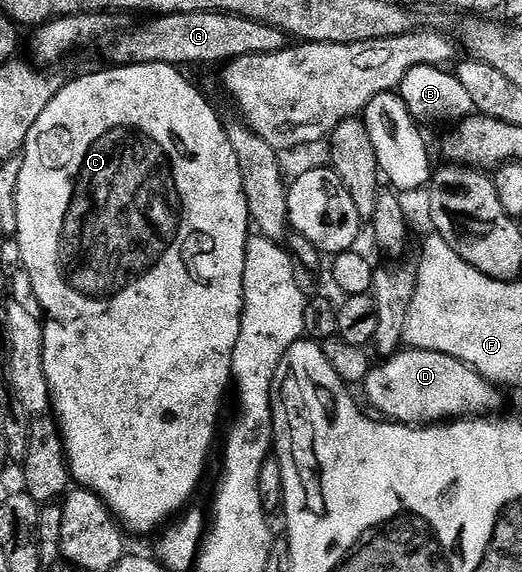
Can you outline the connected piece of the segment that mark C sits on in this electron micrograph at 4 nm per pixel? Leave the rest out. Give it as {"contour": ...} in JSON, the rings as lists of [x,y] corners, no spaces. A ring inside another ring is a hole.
{"contour":[[[132,63],[129,65],[111,66],[111,71],[94,71],[91,75],[82,75],[79,79],[63,82],[61,89],[48,101],[48,109],[40,113],[36,125],[32,125],[32,133],[28,133],[28,141],[21,152],[22,168],[20,169],[20,185],[16,189],[16,210],[19,229],[16,240],[20,245],[24,275],[27,275],[28,286],[38,299],[38,307],[44,316],[44,377],[48,377],[48,389],[52,404],[52,415],[62,432],[62,443],[66,446],[66,462],[70,465],[70,478],[79,488],[96,493],[106,503],[114,518],[131,536],[153,536],[159,529],[165,528],[179,513],[191,506],[190,498],[198,491],[202,483],[202,474],[206,471],[206,458],[210,455],[210,446],[214,443],[214,434],[218,431],[218,414],[222,411],[222,398],[226,395],[226,387],[231,386],[232,353],[236,349],[236,337],[240,337],[242,324],[242,298],[244,297],[244,253],[246,240],[252,234],[252,224],[248,213],[248,201],[244,197],[244,181],[240,181],[240,161],[236,161],[236,153],[232,153],[232,141],[228,141],[223,120],[218,120],[214,107],[182,76],[183,72],[167,63]]]}

